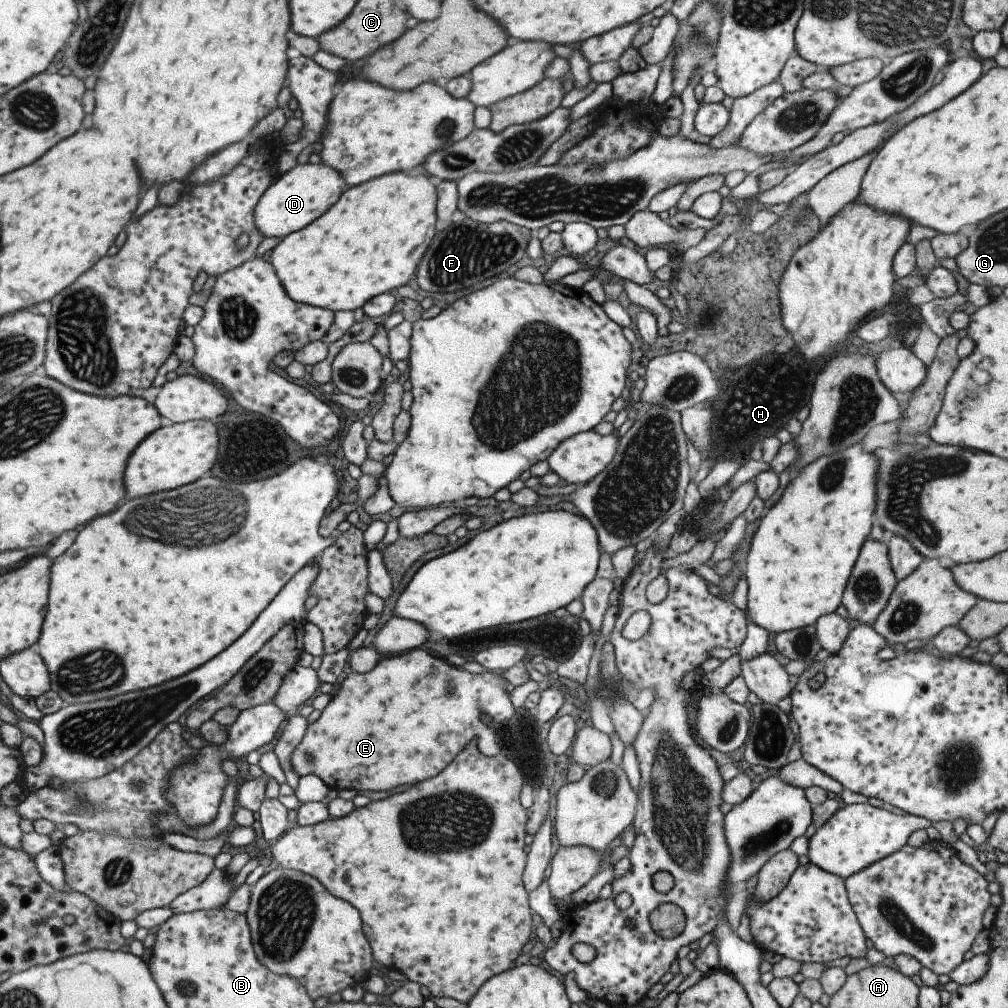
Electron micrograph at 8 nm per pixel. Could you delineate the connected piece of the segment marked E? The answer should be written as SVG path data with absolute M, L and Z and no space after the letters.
M421 648L381 657L377 664L375 664L375 668L371 668L369 672L361 674L351 671L339 685L340 689L337 690L337 694L320 711L319 717L315 722L305 726L303 738L295 746L295 750L291 752L291 758L289 758L291 770L298 777L312 774L313 776L317 776L319 780L322 780L330 789L333 788L337 791L349 789L356 790L356 792L389 792L391 788L397 788L397 786L409 786L409 784L421 782L425 778L431 778L431 776L439 774L457 756L457 752L461 752L469 743L475 744L475 748L482 755L486 757L495 756L501 752L495 741L495 730L501 722L505 722L507 718L511 718L515 713L509 701L509 693L505 690L503 676L500 677L491 672L469 673L462 668L451 665L446 660L430 656Z

